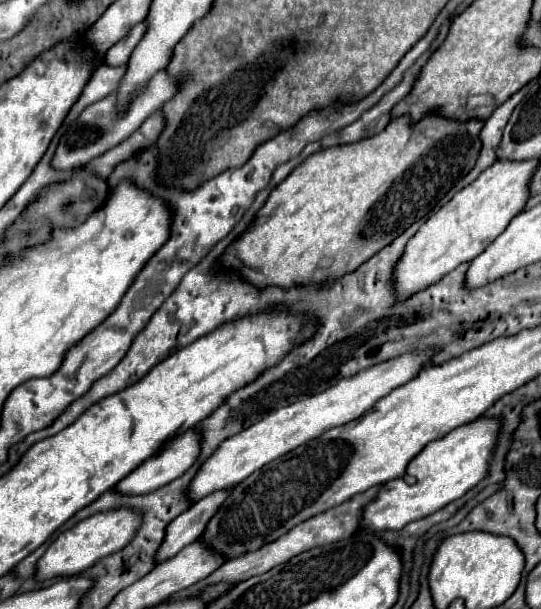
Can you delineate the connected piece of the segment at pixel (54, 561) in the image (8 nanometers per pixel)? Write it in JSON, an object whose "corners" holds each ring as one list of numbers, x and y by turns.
{"corners":[[129,508,101,512,101,514,91,516,91,518,81,520,73,528,61,532,51,542,47,552,37,560,35,580,45,582,45,580,51,580,51,578,77,576,77,574,85,572,87,568,91,568,101,558,105,558,111,552,117,552,119,548,123,548,123,544,127,544,127,540,131,540,131,536,135,536,137,528,139,528,139,514,131,512]]}

